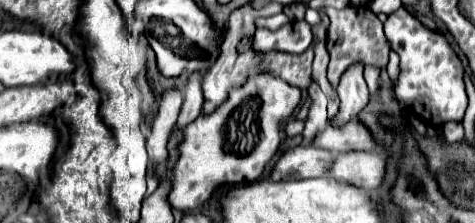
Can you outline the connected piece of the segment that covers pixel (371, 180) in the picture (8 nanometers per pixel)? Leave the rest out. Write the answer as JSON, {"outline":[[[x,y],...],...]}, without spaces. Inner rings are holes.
{"outline":[[[347,151],[339,153],[329,167],[329,177],[345,181],[357,189],[369,191],[381,185],[385,173],[387,153],[367,153],[367,151]]]}

